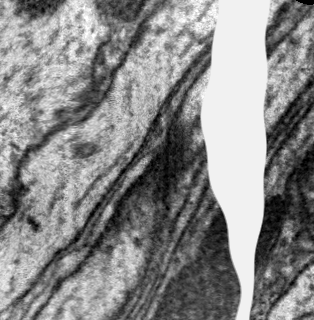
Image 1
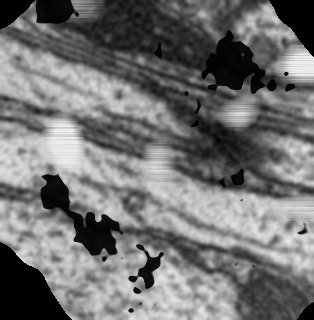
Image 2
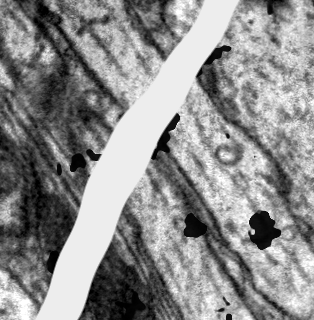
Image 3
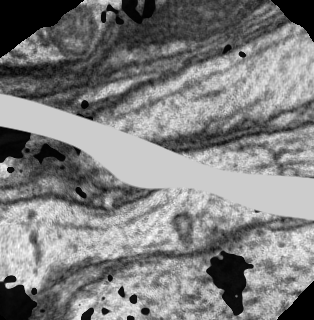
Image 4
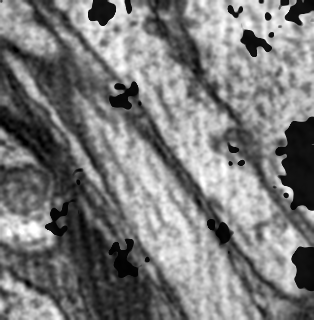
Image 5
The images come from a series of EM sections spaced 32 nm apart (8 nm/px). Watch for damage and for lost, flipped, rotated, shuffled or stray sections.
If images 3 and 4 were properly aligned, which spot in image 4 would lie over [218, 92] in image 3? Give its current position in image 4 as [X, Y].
[138, 261]

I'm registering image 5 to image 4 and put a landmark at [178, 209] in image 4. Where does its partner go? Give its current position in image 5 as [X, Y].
[205, 151]

